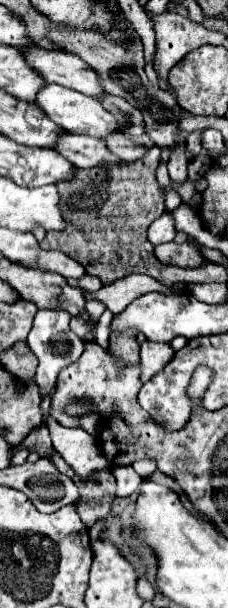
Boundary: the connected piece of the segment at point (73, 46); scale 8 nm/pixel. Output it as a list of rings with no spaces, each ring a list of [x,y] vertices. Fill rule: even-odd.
[[[50,26],[50,38],[58,44],[64,46],[68,52],[80,56],[84,62],[88,62],[92,68],[96,68],[96,72],[100,72],[104,90],[108,94],[120,96],[124,100],[128,100],[132,106],[140,108],[144,114],[144,122],[146,122],[146,134],[156,142],[156,146],[166,146],[170,150],[176,148],[176,132],[180,130],[180,118],[182,118],[182,108],[178,106],[176,98],[158,88],[152,86],[146,72],[144,72],[144,52],[142,52],[142,42],[140,40],[132,40],[128,42],[120,42],[116,40],[116,32],[110,34],[98,34],[98,32],[76,32],[76,30],[68,30],[68,26]]]

